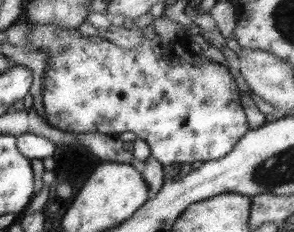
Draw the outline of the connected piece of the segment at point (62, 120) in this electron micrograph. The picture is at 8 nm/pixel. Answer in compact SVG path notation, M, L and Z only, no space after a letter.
M30 19L28 22L28 40L30 40L30 47L24 48L26 51L48 52L48 59L46 60L46 72L44 75L44 88L41 90L42 106L44 106L44 120L54 128L68 132L90 133L98 132L111 136L119 136L123 132L134 132L138 138L142 138L148 144L153 156L164 167L174 167L177 164L188 165L196 161L204 161L204 163L224 158L229 154L233 147L239 142L243 134L246 134L249 126L244 108L240 103L240 93L236 79L230 73L230 69L226 65L208 59L203 55L200 56L194 51L190 50L188 44L188 36L176 37L166 41L155 35L151 39L144 39L142 43L136 45L132 49L124 49L100 36L87 37L78 31L78 27L60 28L54 25L46 25L44 23L34 23Z

